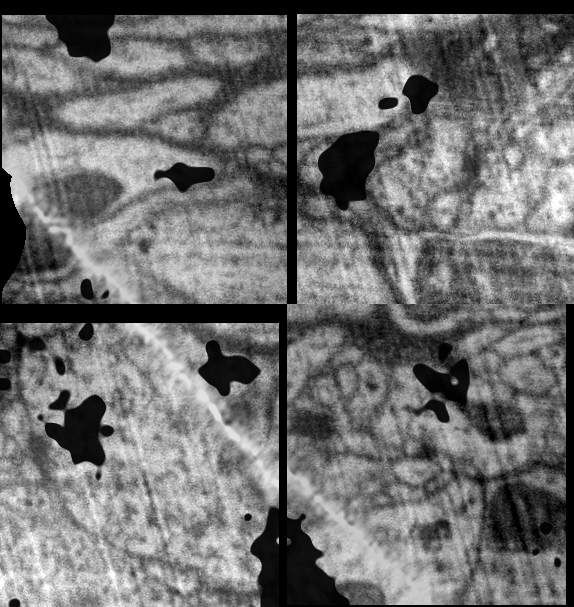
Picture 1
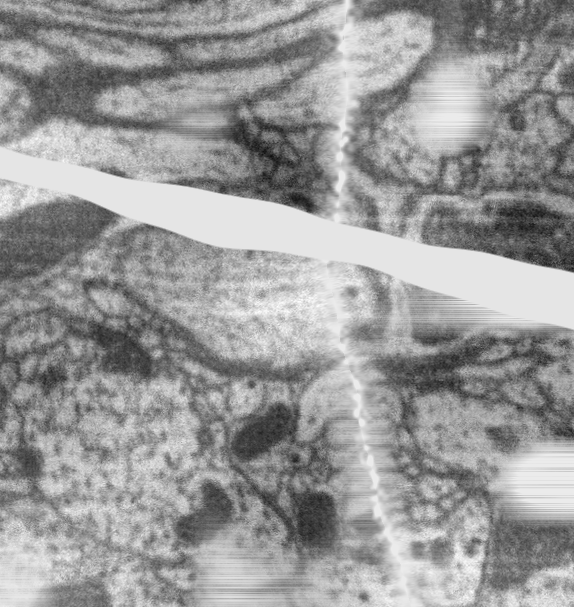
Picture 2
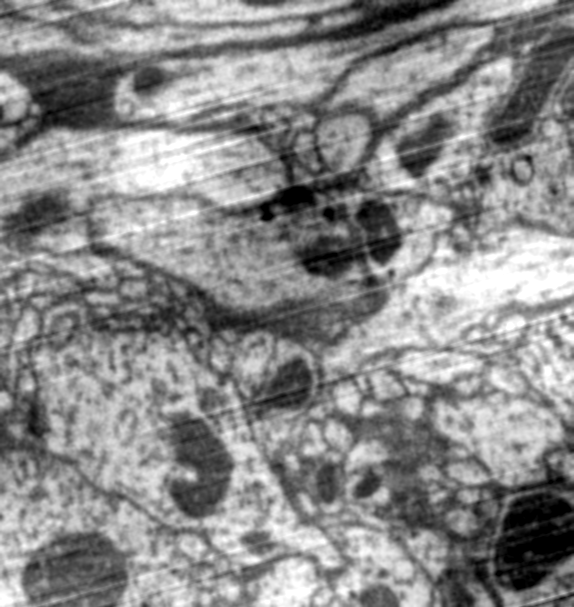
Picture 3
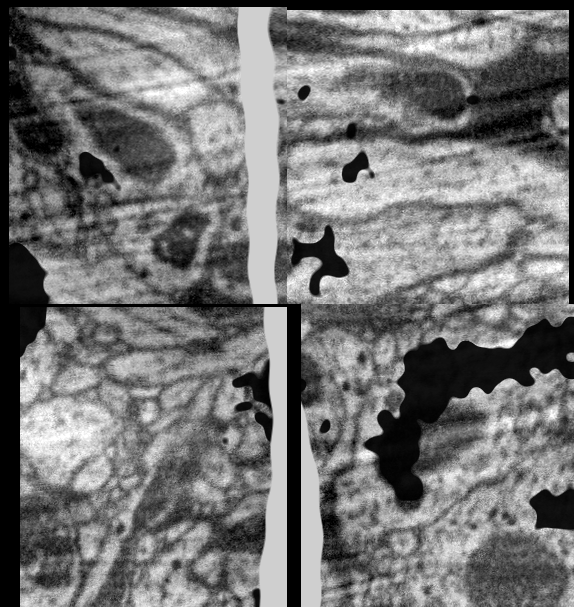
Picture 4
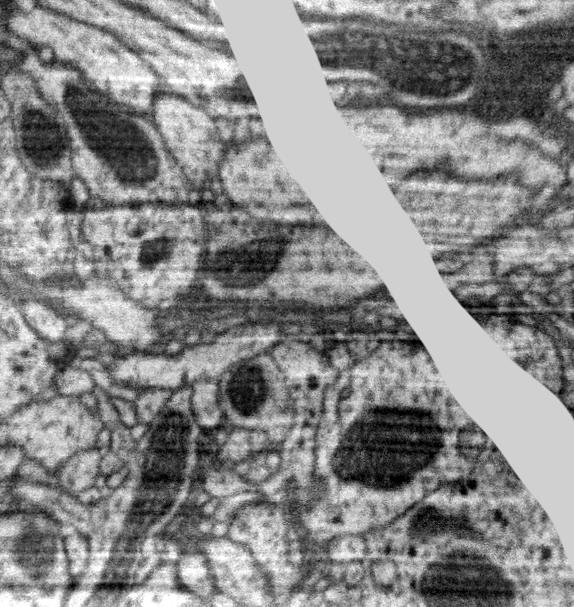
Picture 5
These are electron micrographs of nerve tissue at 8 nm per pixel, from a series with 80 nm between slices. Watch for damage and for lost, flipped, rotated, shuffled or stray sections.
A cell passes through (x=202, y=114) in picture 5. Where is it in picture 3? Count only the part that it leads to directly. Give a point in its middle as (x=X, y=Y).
(x=344, y=139)

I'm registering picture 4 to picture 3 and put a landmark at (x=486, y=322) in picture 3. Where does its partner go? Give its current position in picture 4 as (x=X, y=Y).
(x=85, y=325)

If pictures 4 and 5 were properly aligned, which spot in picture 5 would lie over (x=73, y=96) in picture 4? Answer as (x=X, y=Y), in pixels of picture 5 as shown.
(x=81, y=97)

